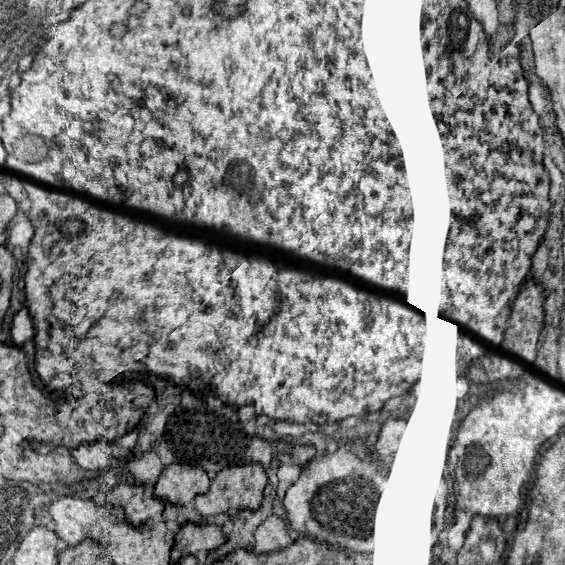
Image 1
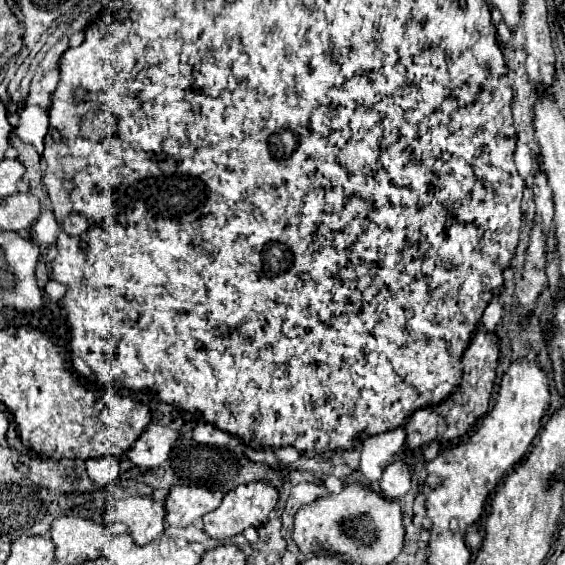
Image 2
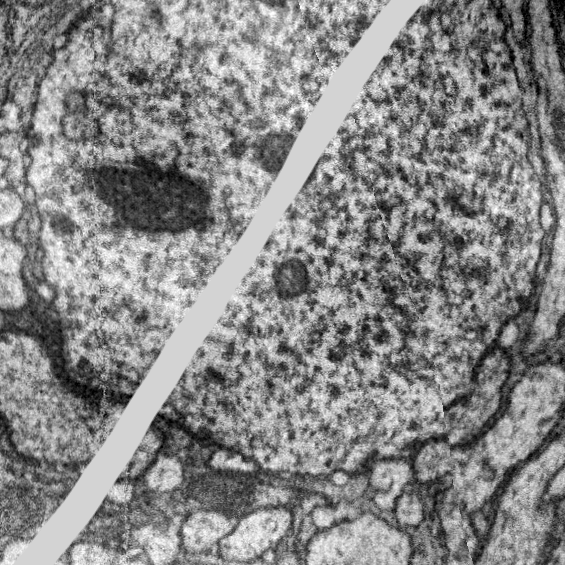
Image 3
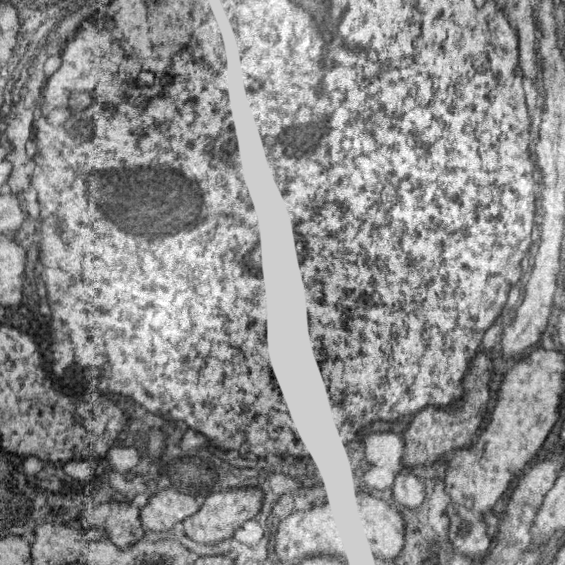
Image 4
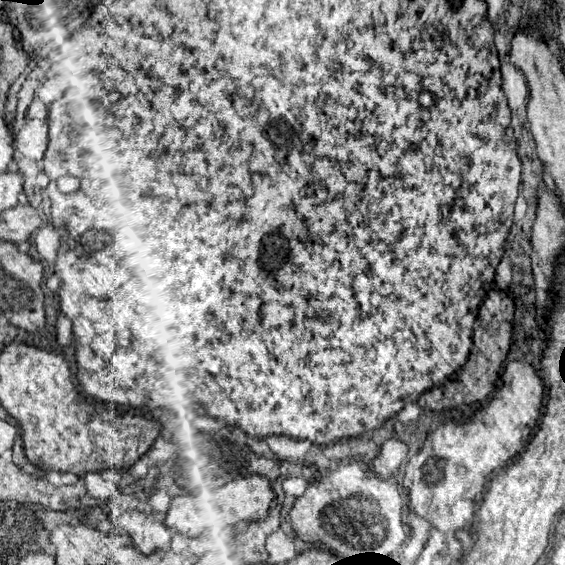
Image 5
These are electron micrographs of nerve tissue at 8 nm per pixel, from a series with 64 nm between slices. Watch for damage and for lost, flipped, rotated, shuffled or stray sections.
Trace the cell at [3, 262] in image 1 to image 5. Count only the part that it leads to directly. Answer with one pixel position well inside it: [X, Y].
[7, 282]

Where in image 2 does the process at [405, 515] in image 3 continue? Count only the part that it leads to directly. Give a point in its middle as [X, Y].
[360, 524]

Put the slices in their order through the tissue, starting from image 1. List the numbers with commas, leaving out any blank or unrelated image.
1, 5, 2, 3, 4

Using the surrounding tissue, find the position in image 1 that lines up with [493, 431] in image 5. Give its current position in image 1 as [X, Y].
[532, 412]

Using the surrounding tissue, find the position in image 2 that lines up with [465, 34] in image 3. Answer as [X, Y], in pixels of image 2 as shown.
[460, 43]

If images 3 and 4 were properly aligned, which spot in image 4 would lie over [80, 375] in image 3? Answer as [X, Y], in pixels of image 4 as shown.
[69, 372]

